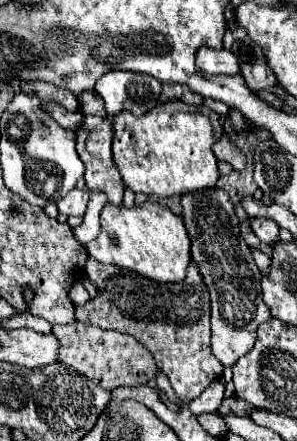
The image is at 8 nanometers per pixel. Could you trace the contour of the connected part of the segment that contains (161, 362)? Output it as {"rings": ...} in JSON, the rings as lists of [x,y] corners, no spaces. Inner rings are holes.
{"rings":[[[92,257],[84,271],[98,287],[98,295],[76,307],[76,319],[86,325],[128,333],[140,341],[152,351],[158,367],[170,379],[170,385],[182,403],[200,397],[204,389],[222,375],[224,367],[210,353],[210,295],[196,263],[188,267],[186,279],[176,285],[150,281],[134,271],[104,265]]]}

